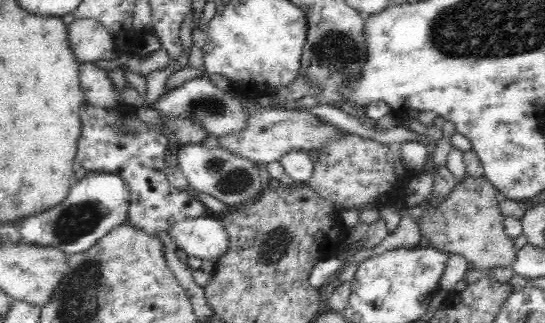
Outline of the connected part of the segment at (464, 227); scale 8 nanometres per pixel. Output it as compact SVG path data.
M466 172L461 180L455 180L454 187L441 198L429 201L421 213L421 216L415 220L417 228L426 241L428 247L449 253L449 255L461 255L470 263L474 263L474 269L492 271L498 267L511 267L515 248L513 241L504 233L504 215L500 210L500 199L503 198L496 186L486 178L486 176L472 176Z

